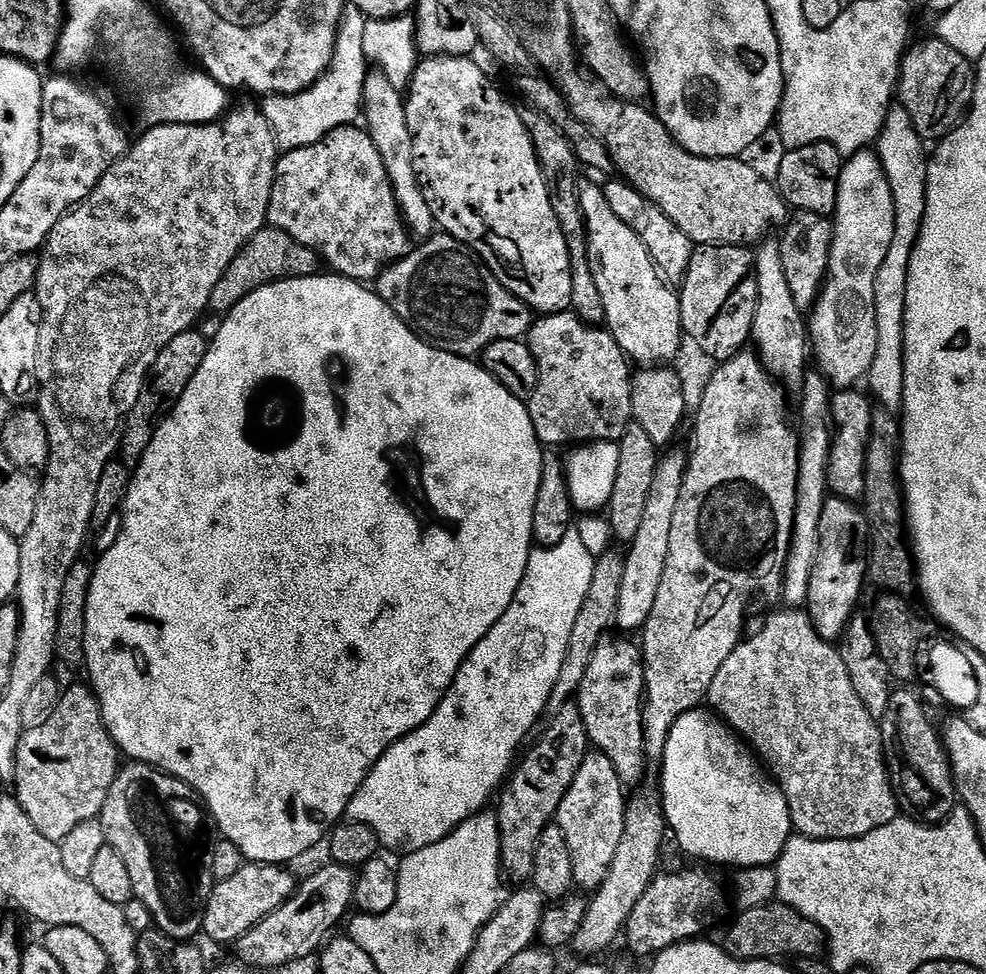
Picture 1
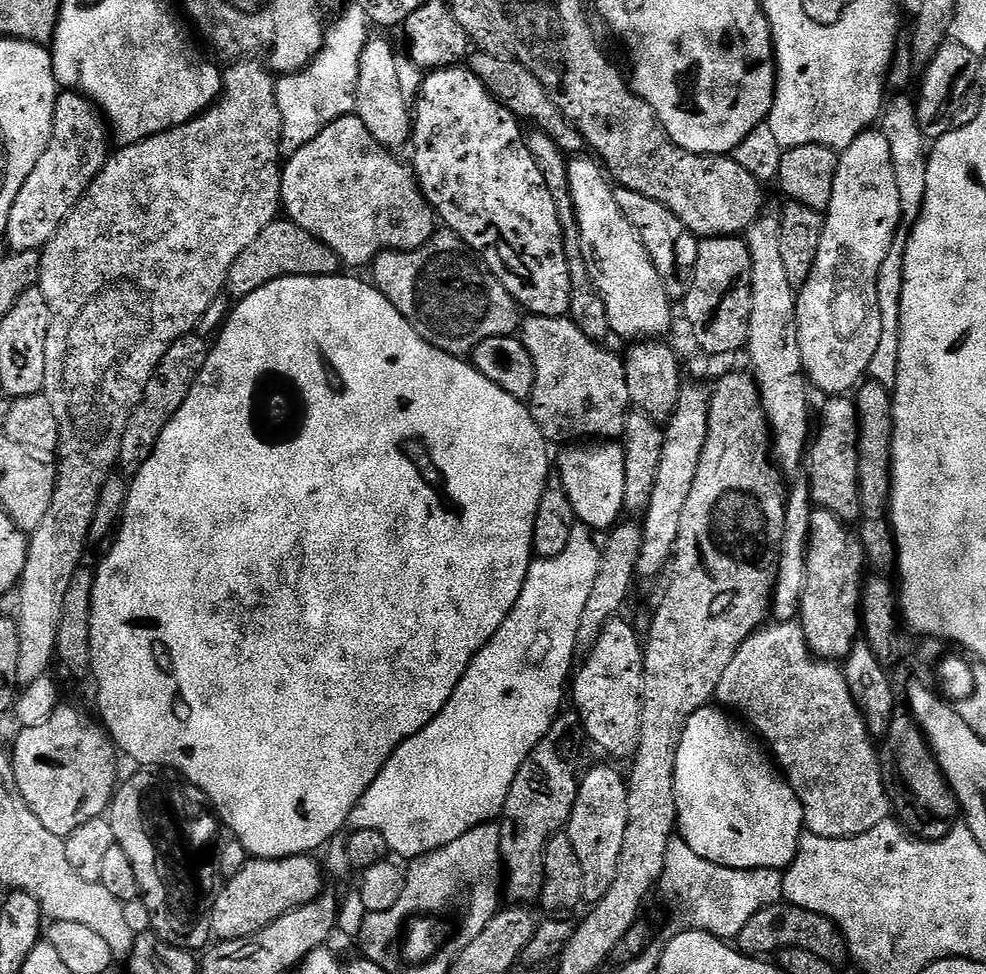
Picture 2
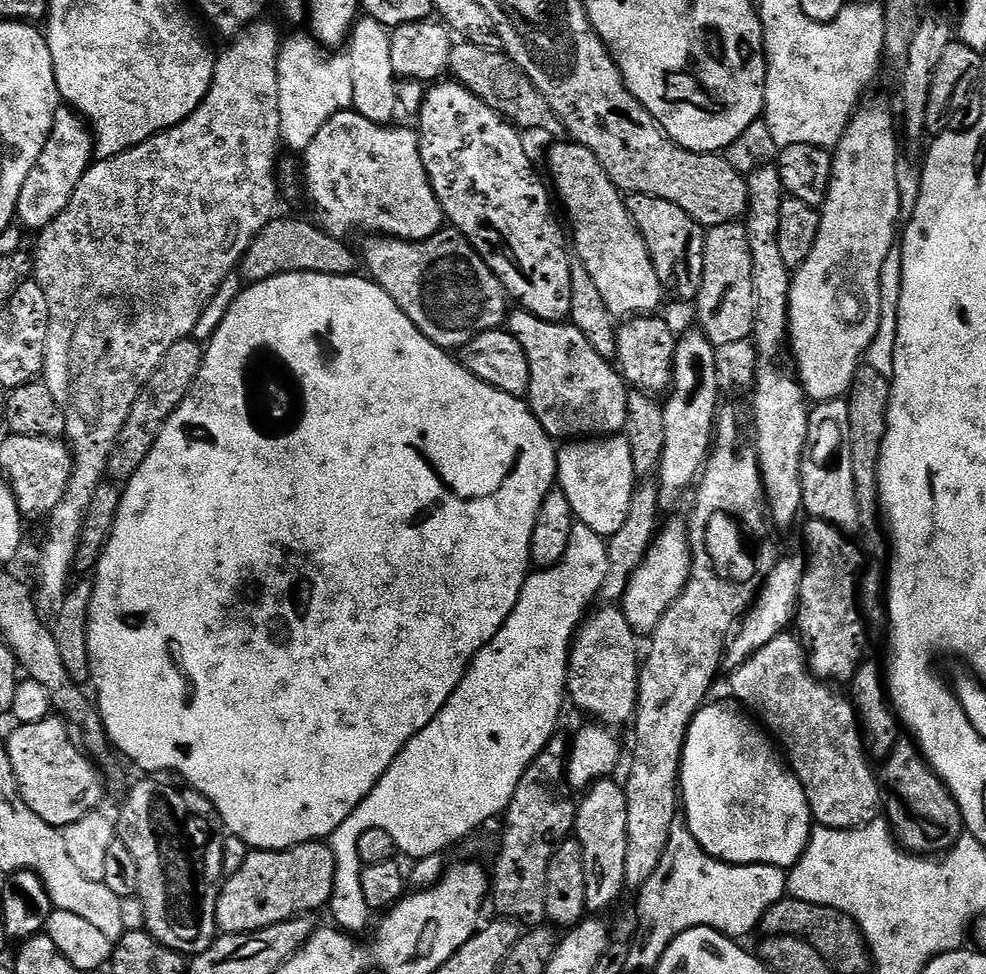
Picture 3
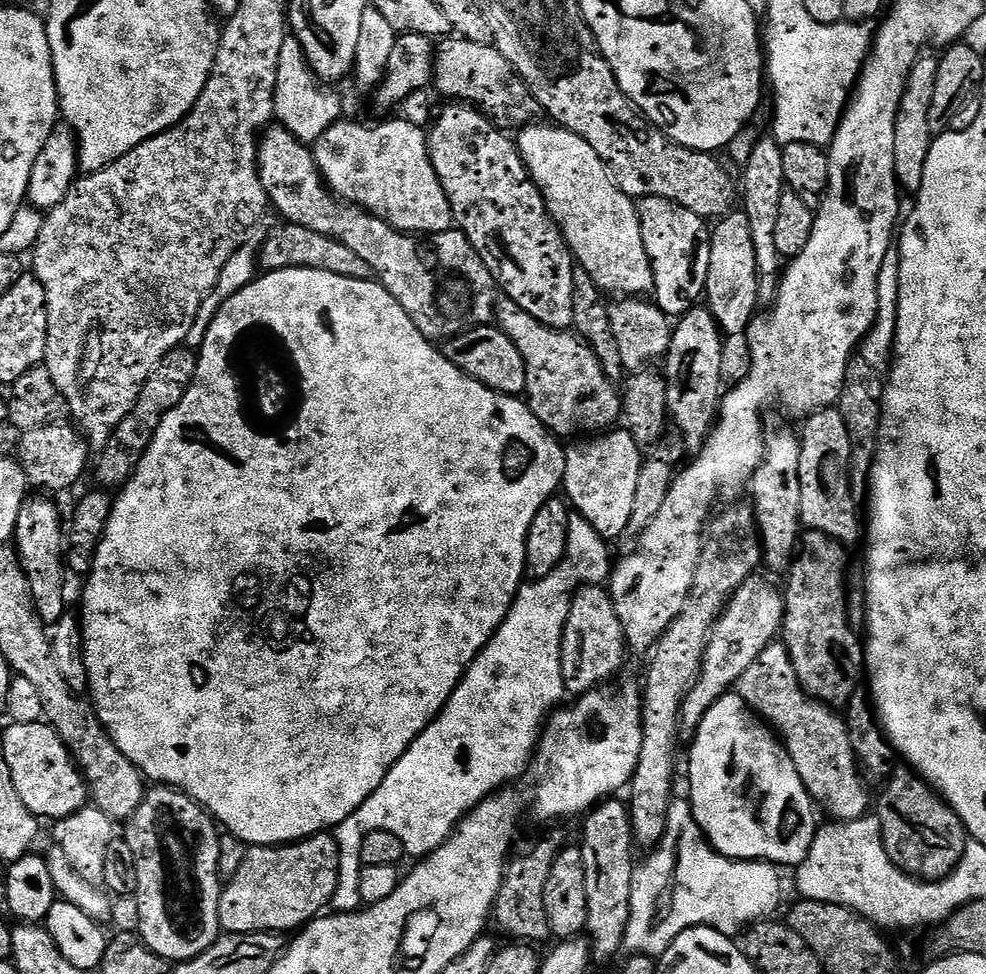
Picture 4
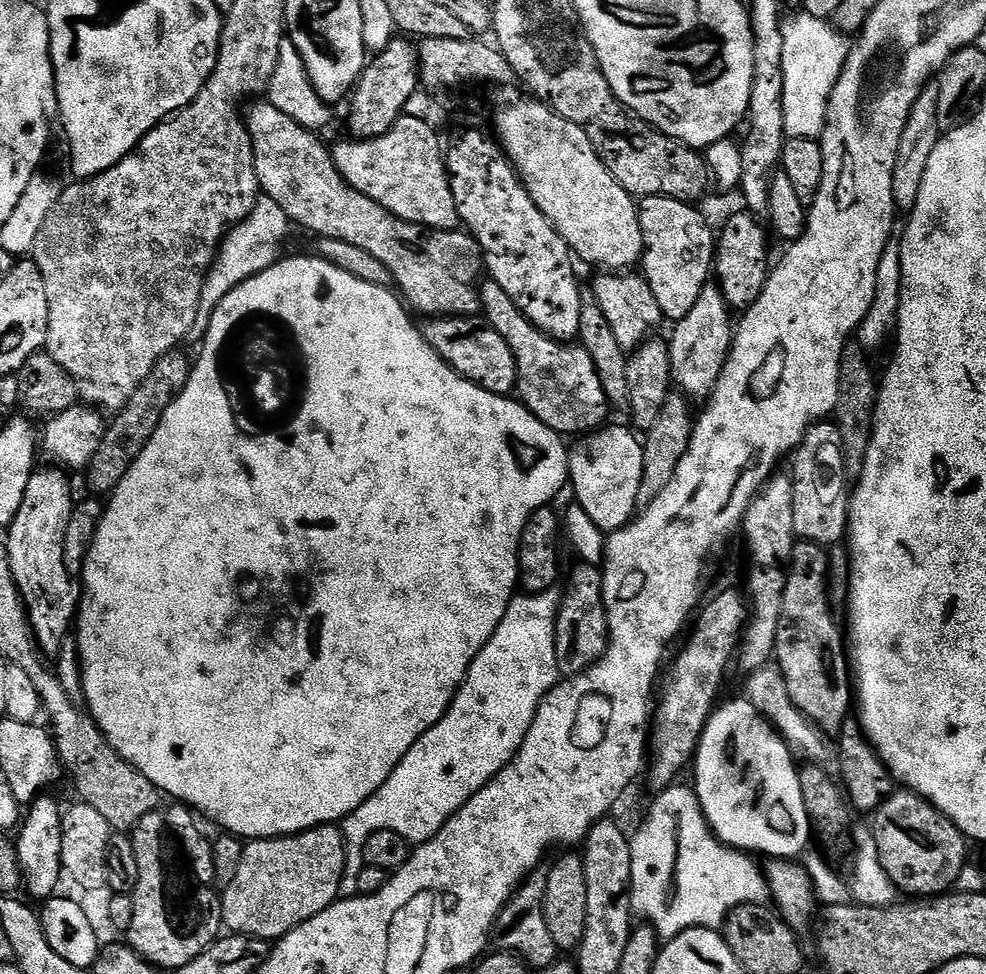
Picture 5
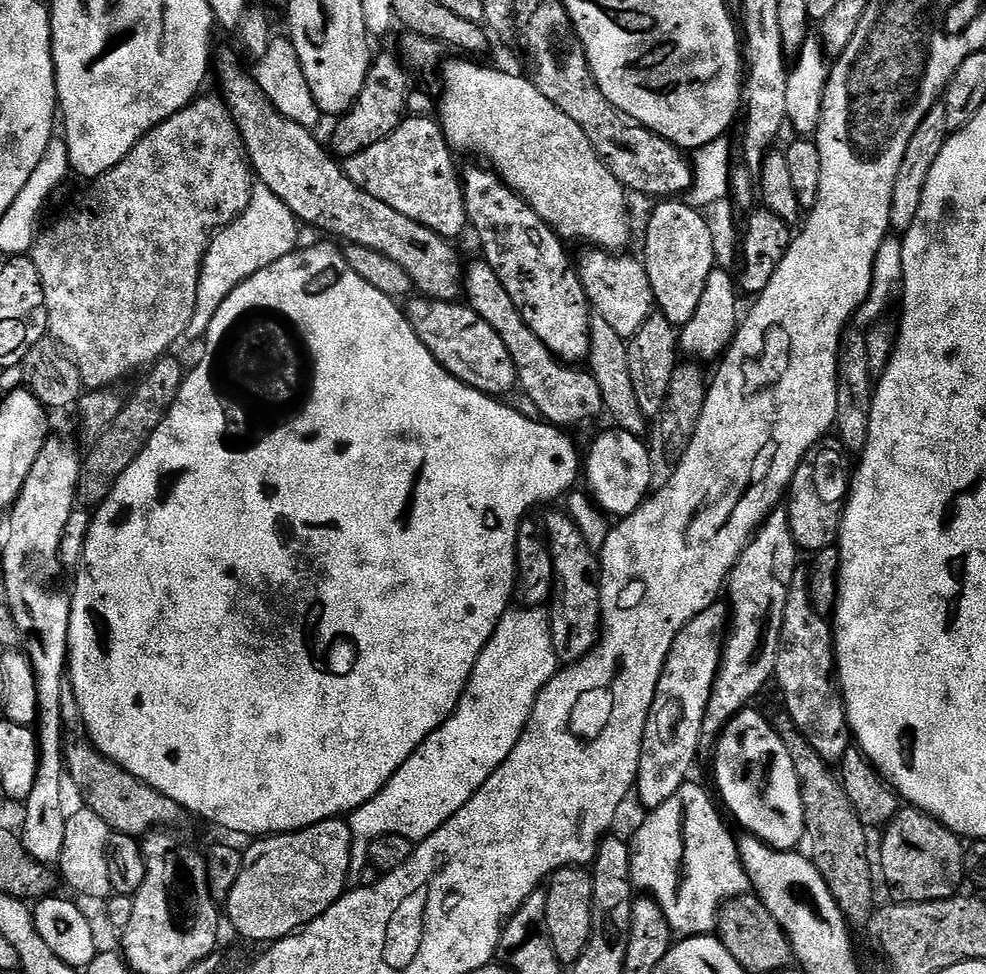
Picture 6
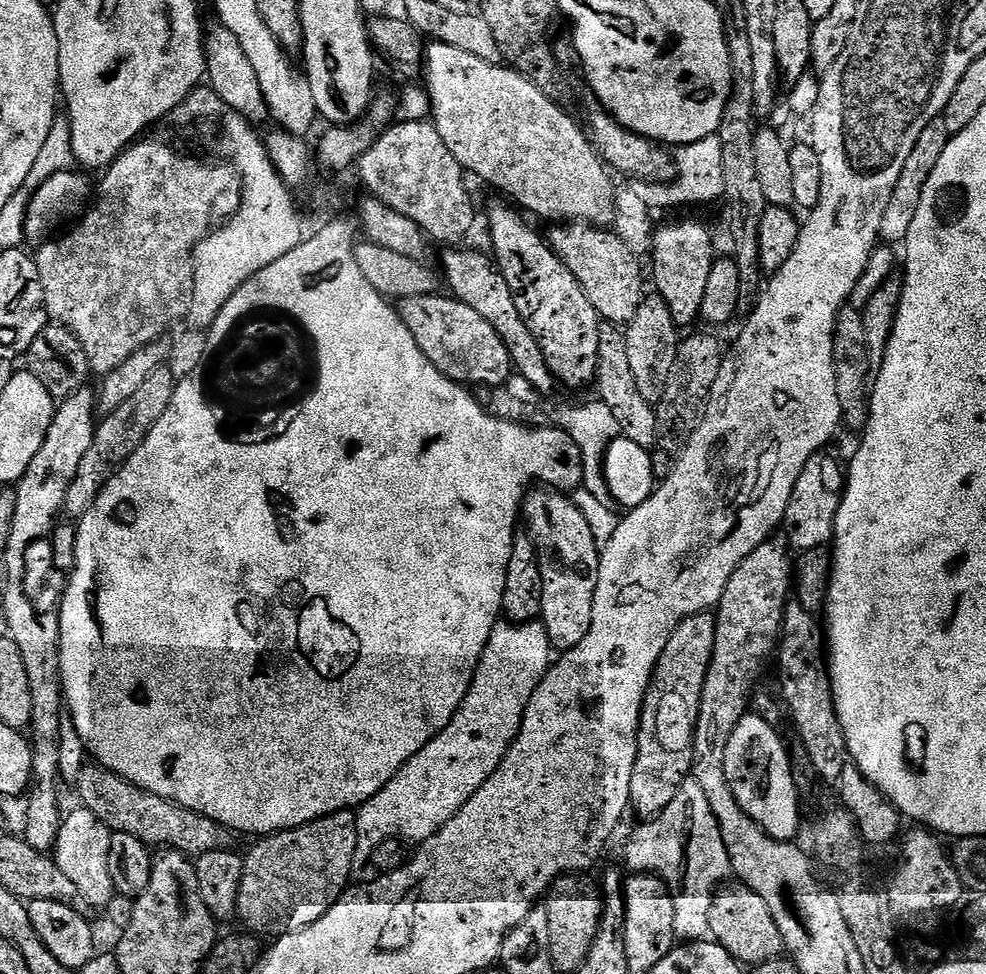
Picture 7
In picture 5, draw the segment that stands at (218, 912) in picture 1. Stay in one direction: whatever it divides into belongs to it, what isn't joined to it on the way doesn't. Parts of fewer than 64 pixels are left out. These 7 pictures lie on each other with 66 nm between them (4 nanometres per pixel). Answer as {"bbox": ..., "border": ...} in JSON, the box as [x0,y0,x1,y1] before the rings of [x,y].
{"bbox":[220,824,346,942],"border":[[[320,824],[294,836],[249,840],[234,882],[220,896],[220,919],[229,933],[275,942],[302,922],[322,914],[340,896],[346,846],[336,824]]]}

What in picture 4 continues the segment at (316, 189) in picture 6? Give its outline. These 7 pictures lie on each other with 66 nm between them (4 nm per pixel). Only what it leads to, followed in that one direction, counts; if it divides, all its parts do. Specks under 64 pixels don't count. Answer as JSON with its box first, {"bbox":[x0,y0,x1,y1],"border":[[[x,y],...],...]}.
{"bbox":[258,126,498,342],"border":[[[269,126],[263,129],[258,163],[260,181],[268,195],[269,205],[273,209],[276,207],[284,215],[281,217],[287,223],[306,226],[306,230],[318,230],[318,234],[326,234],[342,242],[342,246],[350,246],[350,250],[354,250],[354,254],[361,256],[366,261],[366,266],[372,268],[373,277],[396,299],[398,306],[406,310],[414,326],[418,326],[420,333],[429,340],[443,342],[472,328],[483,328],[493,323],[498,285],[490,274],[486,262],[482,262],[482,258],[476,253],[464,232],[449,230],[433,232],[431,235],[400,232],[364,208],[357,208],[355,204],[333,196],[328,185],[324,183],[320,167],[316,165],[313,149],[283,126]]]}

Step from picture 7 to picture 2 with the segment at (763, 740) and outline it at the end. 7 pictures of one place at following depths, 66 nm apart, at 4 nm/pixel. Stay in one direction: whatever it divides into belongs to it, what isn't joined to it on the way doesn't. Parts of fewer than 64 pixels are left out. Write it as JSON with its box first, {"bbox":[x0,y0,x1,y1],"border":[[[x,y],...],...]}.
{"bbox":[673,706,805,869],"border":[[[716,706],[699,708],[688,719],[683,732],[680,734],[680,742],[676,746],[676,772],[673,774],[673,790],[676,792],[677,806],[676,827],[678,829],[679,839],[684,840],[686,846],[690,846],[690,850],[694,850],[694,854],[698,854],[698,858],[706,858],[710,862],[721,864],[723,868],[787,869],[788,865],[792,863],[792,859],[796,857],[796,851],[800,848],[801,835],[805,831],[804,811],[802,810],[795,790],[788,785],[788,781],[774,767],[773,761],[766,755],[761,741],[751,731],[748,731],[749,733],[743,732],[731,718],[733,719],[727,711],[721,710]]]}

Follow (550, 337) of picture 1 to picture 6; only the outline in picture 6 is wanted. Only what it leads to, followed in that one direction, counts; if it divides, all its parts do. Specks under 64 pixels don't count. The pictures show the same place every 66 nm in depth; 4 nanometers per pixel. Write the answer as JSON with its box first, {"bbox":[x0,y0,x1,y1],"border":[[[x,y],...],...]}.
{"bbox":[462,258,604,430],"border":[[[477,258],[472,265],[467,265],[462,288],[466,293],[468,307],[486,318],[486,322],[490,322],[494,330],[498,330],[498,338],[502,338],[506,350],[510,350],[510,358],[514,358],[519,391],[528,395],[529,402],[541,412],[537,413],[547,423],[554,424],[561,430],[568,430],[571,429],[571,424],[584,424],[604,412],[602,390],[598,390],[598,382],[591,372],[559,360],[544,345],[542,338],[538,338],[538,334],[534,334],[534,330],[526,326],[518,306],[514,306],[514,298],[506,294],[506,286],[498,282],[498,274],[494,274],[487,260]]]}

